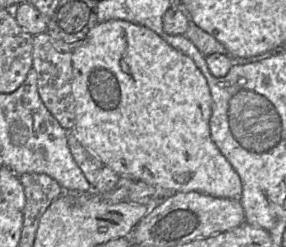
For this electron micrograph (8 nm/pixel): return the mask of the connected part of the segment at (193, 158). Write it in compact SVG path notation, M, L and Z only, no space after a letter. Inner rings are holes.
M109 20L97 23L88 33L84 43L72 52L72 94L75 103L76 122L72 132L81 145L96 156L103 164L120 177L133 181L143 181L153 186L159 200L166 200L177 193L200 192L216 198L240 200L242 183L238 173L230 162L222 155L211 138L209 121L212 113L212 97L206 78L194 61L173 48L153 30L124 20Z

